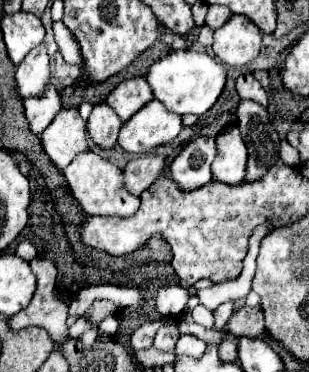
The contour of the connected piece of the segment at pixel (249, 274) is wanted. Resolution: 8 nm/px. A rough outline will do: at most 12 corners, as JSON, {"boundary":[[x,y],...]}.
{"boundary":[[270,221],[249,239],[242,273],[230,283],[194,291],[200,303],[214,311],[226,301],[240,301],[252,289],[261,240]]}

